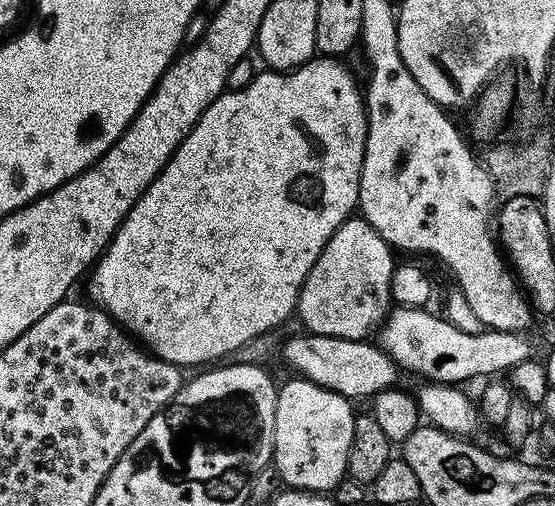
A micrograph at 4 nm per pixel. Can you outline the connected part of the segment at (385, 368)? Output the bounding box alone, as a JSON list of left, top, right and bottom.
[282,333,400,399]

